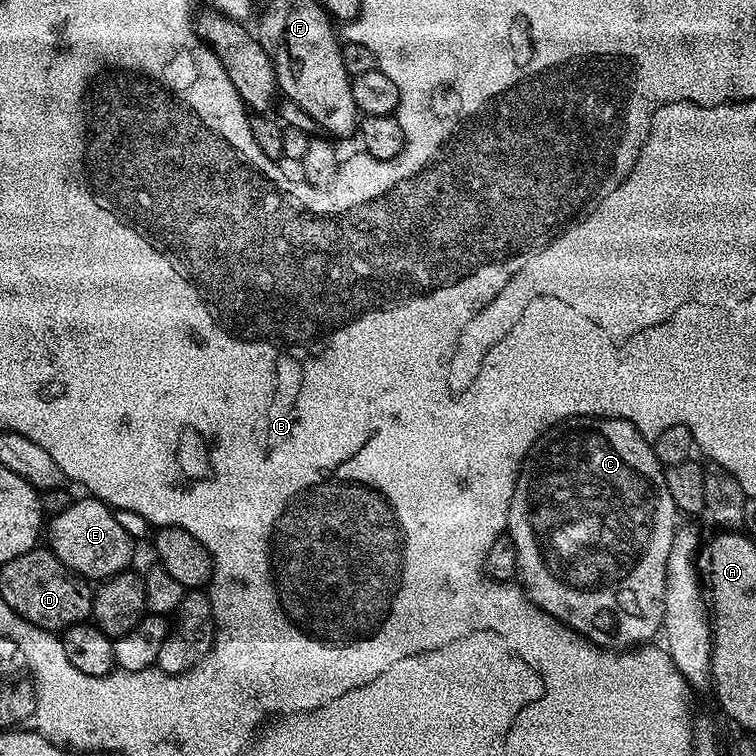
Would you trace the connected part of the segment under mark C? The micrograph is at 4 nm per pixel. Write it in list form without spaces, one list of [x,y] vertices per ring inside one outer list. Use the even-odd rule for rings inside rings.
[[[578,416],[570,420],[565,420],[562,424],[555,424],[553,428],[543,432],[541,436],[532,445],[528,451],[528,457],[525,458],[524,464],[520,467],[520,477],[516,479],[516,489],[514,490],[514,498],[510,502],[510,510],[508,511],[508,527],[507,535],[514,538],[514,550],[518,550],[518,580],[525,592],[528,593],[528,599],[533,600],[543,612],[550,614],[554,618],[558,618],[562,623],[567,624],[580,636],[584,636],[587,640],[591,640],[593,644],[598,644],[602,648],[611,648],[613,650],[624,650],[629,646],[640,646],[645,642],[653,639],[652,635],[661,631],[664,623],[664,591],[666,590],[666,562],[670,558],[670,546],[676,537],[678,527],[678,513],[674,498],[670,498],[670,490],[666,486],[666,478],[664,477],[664,465],[658,462],[658,458],[654,454],[652,445],[641,432],[630,422],[619,420],[618,418],[606,418],[605,416]]]

